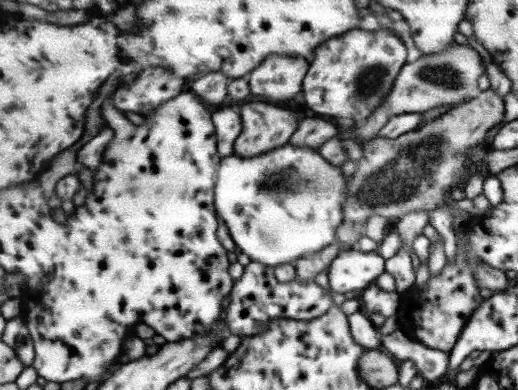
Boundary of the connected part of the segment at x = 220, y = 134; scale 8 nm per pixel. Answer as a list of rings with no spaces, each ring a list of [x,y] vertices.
[[[221,109],[215,113],[217,126],[217,149],[221,157],[235,154],[235,139],[243,133],[243,117],[235,109]]]

